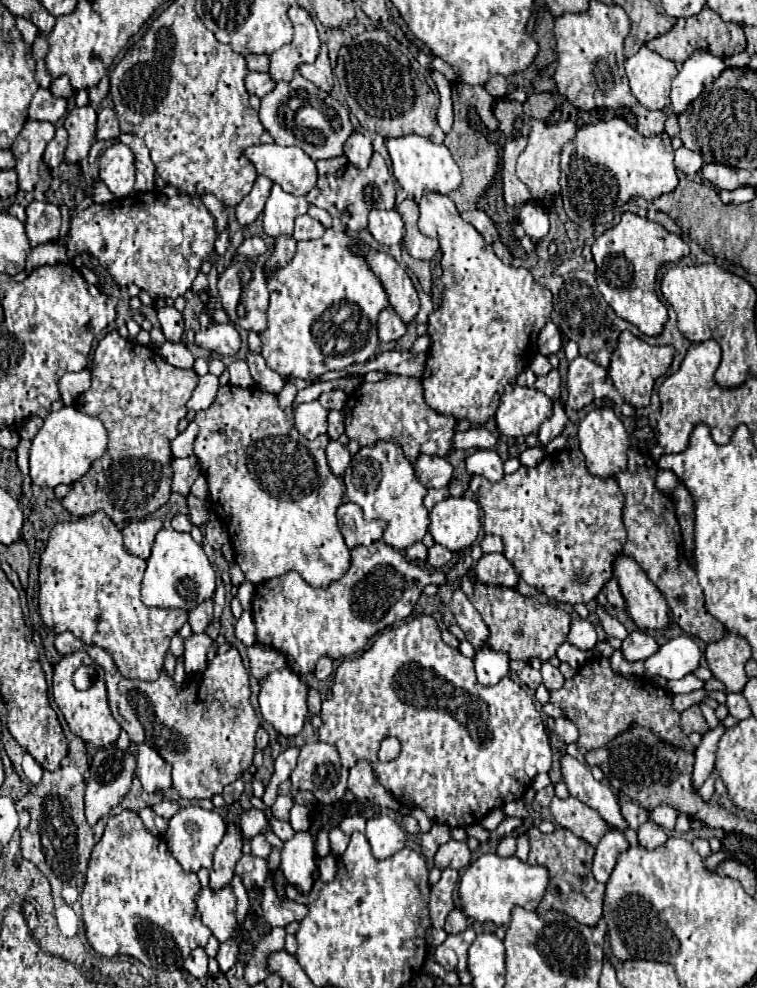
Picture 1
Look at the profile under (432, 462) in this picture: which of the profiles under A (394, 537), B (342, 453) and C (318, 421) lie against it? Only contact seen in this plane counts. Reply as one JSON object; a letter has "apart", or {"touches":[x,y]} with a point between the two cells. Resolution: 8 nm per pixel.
{"A":{"touches":[416,477]},"B":"apart","C":"apart"}

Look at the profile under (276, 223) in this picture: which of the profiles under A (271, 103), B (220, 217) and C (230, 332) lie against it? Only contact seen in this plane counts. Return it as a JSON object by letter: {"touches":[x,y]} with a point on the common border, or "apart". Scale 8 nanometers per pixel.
{"A":"apart","B":"apart","C":"apart"}

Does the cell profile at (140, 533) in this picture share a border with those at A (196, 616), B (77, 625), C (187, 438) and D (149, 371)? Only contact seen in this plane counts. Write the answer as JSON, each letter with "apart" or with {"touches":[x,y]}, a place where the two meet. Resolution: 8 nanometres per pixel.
{"A":"apart","B":{"touches":[128,550]},"C":"apart","D":{"touches":[141,518]}}

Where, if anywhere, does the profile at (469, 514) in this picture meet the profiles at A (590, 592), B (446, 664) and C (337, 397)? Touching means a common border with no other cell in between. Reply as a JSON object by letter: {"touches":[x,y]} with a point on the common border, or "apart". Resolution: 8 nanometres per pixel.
{"A":{"touches":[481,511]},"B":"apart","C":"apart"}

